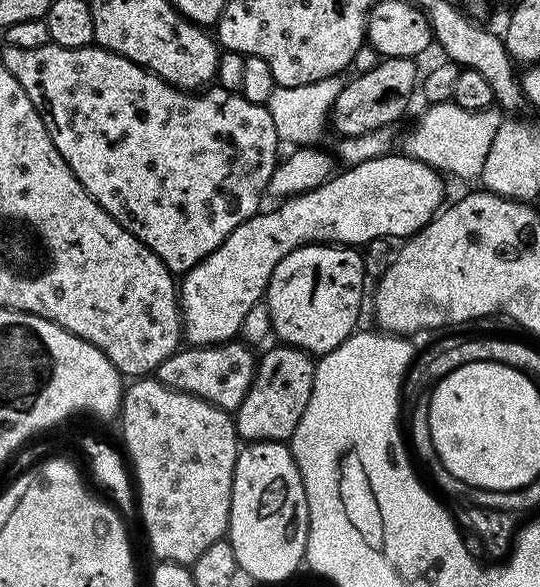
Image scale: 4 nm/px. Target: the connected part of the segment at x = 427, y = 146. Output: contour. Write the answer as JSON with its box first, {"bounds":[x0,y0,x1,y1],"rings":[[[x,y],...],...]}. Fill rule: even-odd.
{"bounds":[403,101,503,178],"rings":[[[445,101],[441,105],[429,105],[426,110],[426,113],[410,127],[409,134],[405,137],[405,146],[403,146],[405,156],[419,159],[445,175],[450,173],[453,177],[480,178],[487,160],[487,153],[491,150],[491,143],[494,142],[495,135],[498,134],[499,127],[503,122],[502,110],[497,107],[464,110],[453,101]]]}

